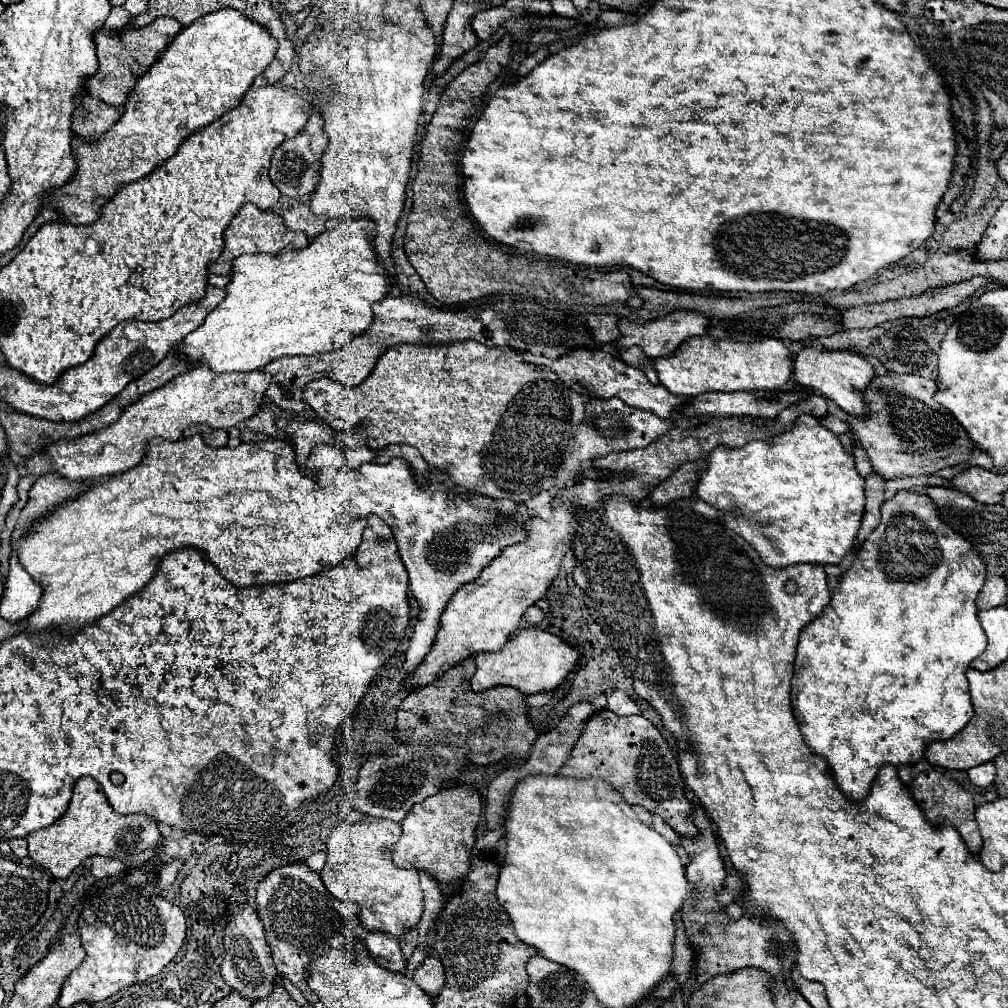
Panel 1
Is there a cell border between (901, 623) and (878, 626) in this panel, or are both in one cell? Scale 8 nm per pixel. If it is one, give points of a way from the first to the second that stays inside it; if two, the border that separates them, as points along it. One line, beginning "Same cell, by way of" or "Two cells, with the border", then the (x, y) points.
Same cell, by way of (893, 631)

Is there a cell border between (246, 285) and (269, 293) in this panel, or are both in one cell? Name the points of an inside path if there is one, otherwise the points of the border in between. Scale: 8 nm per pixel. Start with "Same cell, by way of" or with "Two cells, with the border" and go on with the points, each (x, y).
Same cell, by way of (258, 289)

